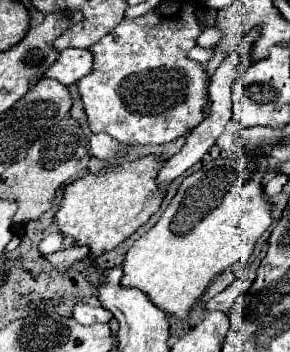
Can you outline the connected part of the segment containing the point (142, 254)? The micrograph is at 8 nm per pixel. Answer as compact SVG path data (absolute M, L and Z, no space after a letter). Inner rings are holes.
M240 177L240 181L232 181L232 189L220 197L220 205L208 213L208 217L200 217L196 221L196 229L190 225L172 225L172 213L180 209L180 201L184 201L184 189L188 185L180 185L176 197L170 201L160 221L144 233L144 237L136 239L124 261L124 277L122 285L142 289L156 307L184 319L196 299L206 291L216 275L230 269L238 261L248 261L256 241L262 233L272 225L272 203L264 195L262 177Z

